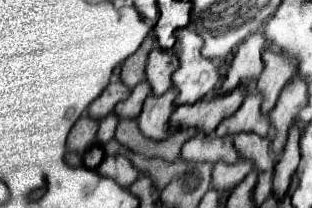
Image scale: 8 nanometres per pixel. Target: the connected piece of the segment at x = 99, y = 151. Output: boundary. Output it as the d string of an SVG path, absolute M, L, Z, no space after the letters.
M94 144L94 146L86 152L86 156L84 156L84 166L88 166L88 168L94 170L102 160L104 160L104 146Z

